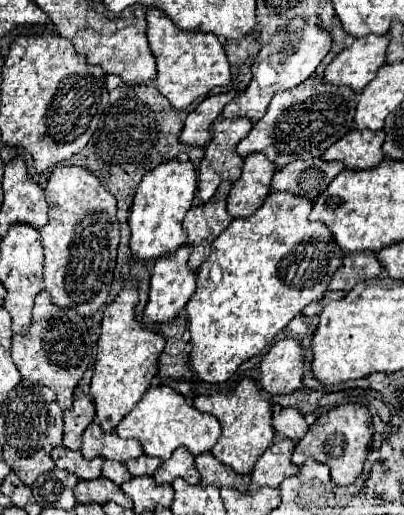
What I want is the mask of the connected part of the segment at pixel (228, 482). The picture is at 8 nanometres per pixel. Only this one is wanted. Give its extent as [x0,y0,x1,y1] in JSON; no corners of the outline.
[195,454,237,488]

